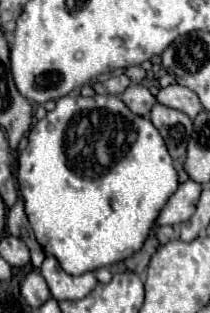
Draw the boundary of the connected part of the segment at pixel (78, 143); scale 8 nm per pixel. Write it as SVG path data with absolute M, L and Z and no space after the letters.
M115 95L61 97L57 107L33 125L29 145L19 153L17 183L37 241L69 275L97 271L135 255L179 185L177 171L159 131L149 119L131 113Z

